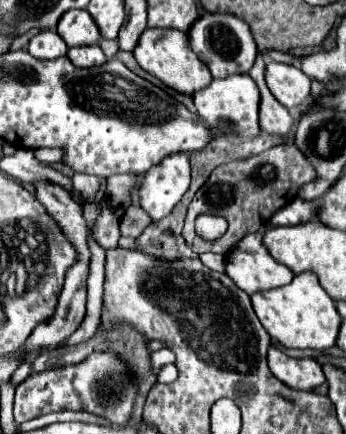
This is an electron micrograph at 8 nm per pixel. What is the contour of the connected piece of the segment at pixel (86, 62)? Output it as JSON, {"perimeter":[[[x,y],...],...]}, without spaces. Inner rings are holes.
{"perimeter":[[[97,44],[91,46],[77,46],[77,48],[69,48],[67,58],[77,66],[77,68],[91,68],[91,66],[101,66],[107,58],[103,54],[103,50]]]}

